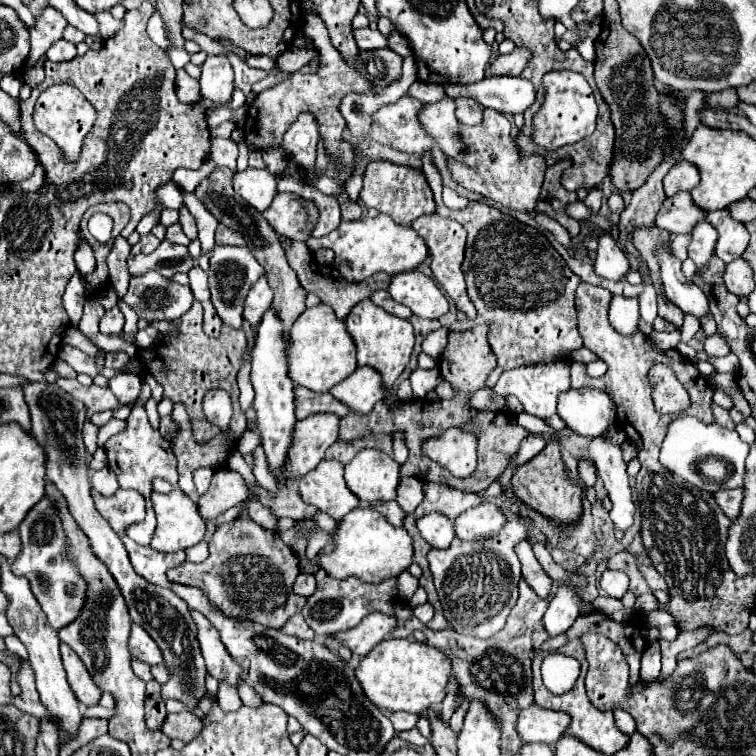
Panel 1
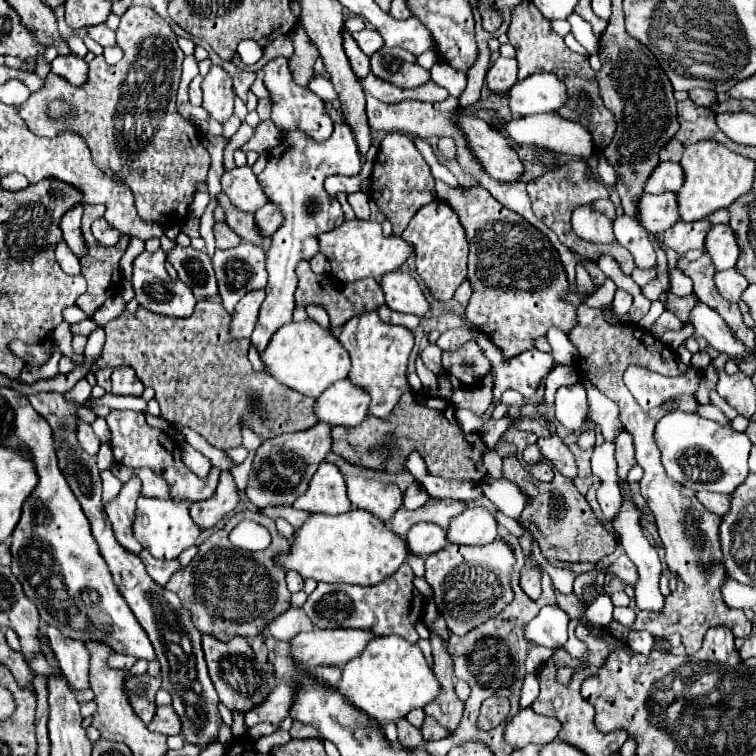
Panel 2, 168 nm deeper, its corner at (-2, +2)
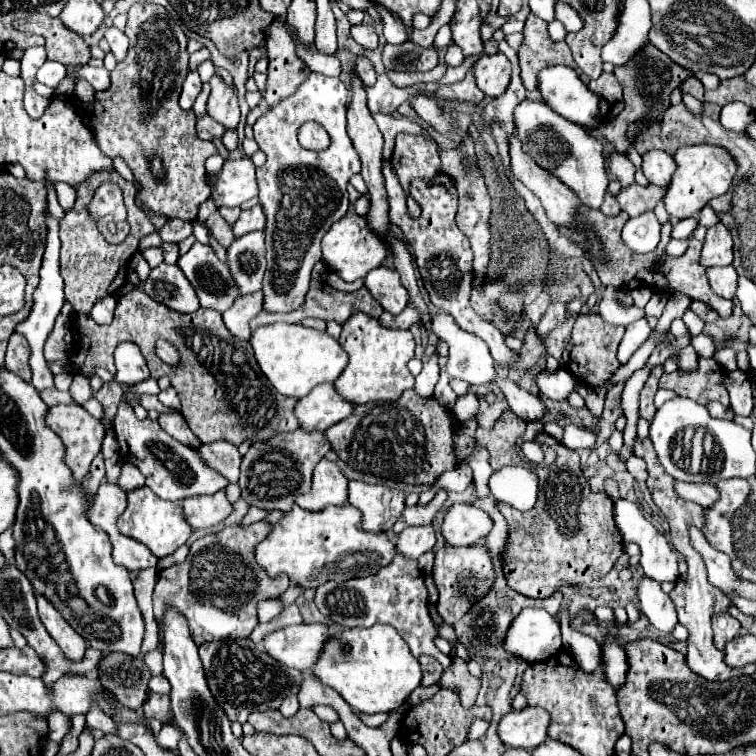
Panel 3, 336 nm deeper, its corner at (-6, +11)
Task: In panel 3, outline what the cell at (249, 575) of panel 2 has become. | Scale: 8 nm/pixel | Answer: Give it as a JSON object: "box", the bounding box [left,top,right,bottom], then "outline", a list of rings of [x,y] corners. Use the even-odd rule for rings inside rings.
{"box":[153,521,287,651],"outline":[[[257,521],[247,529],[241,525],[225,527],[219,533],[193,541],[187,559],[179,565],[163,569],[159,573],[153,593],[153,613],[159,625],[159,651],[163,651],[163,615],[165,607],[175,607],[189,625],[191,637],[197,645],[221,639],[249,637],[257,625],[257,601],[279,597],[287,587],[287,577],[271,579],[259,565],[255,565],[253,549],[267,537],[271,525]]]}

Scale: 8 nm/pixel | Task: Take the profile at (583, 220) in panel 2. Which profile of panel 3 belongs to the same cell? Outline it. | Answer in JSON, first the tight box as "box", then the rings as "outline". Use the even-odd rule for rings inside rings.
{"box":[513,99,609,209],"outline":[[[523,99],[515,111],[513,111],[513,123],[515,133],[519,141],[523,143],[523,151],[545,171],[553,173],[557,179],[561,179],[567,187],[571,187],[583,205],[597,209],[603,203],[603,195],[609,185],[609,177],[605,171],[607,165],[607,151],[601,139],[587,133],[581,125],[575,125],[559,113],[555,113],[549,105],[543,101]]]}

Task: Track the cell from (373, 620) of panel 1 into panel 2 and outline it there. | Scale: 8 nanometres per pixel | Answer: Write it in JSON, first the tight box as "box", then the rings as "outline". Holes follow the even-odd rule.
{"box":[291,628,375,666],"outline":[[[335,628],[335,630],[313,630],[299,634],[291,640],[293,654],[301,666],[337,664],[343,666],[351,658],[359,656],[363,648],[375,638],[371,630],[359,628]]]}

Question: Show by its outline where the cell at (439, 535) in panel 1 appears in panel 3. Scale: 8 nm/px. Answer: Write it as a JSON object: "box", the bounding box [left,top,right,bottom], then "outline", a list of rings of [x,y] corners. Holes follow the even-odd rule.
{"box":[397,525,435,559],"outline":[[[431,525],[407,527],[397,537],[397,551],[407,559],[419,559],[419,555],[431,551],[435,545],[435,531]]]}

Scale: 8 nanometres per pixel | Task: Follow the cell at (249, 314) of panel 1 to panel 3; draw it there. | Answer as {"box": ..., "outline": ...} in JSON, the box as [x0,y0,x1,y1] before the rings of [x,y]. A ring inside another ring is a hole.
{"box":[223,293,263,341],"outline":[[[251,293],[251,295],[243,295],[239,297],[239,301],[235,301],[225,313],[223,313],[223,321],[227,325],[227,329],[241,341],[249,341],[251,337],[251,329],[249,329],[249,321],[263,309],[263,293]]]}

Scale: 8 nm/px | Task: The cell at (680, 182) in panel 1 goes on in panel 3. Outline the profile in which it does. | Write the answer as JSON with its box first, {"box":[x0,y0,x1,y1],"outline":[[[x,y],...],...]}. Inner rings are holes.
{"box":[643,149,675,187],"outline":[[[651,149],[643,155],[643,173],[649,179],[649,183],[667,187],[671,181],[671,173],[675,173],[675,159],[659,149]]]}

